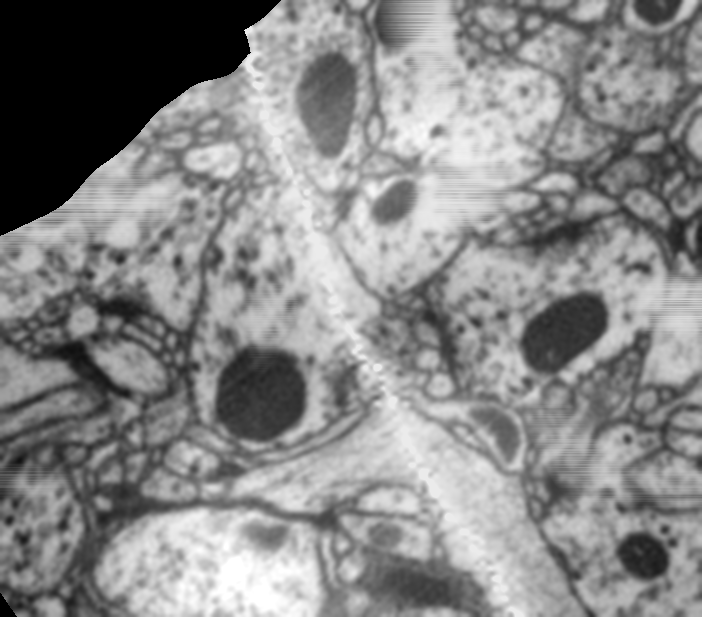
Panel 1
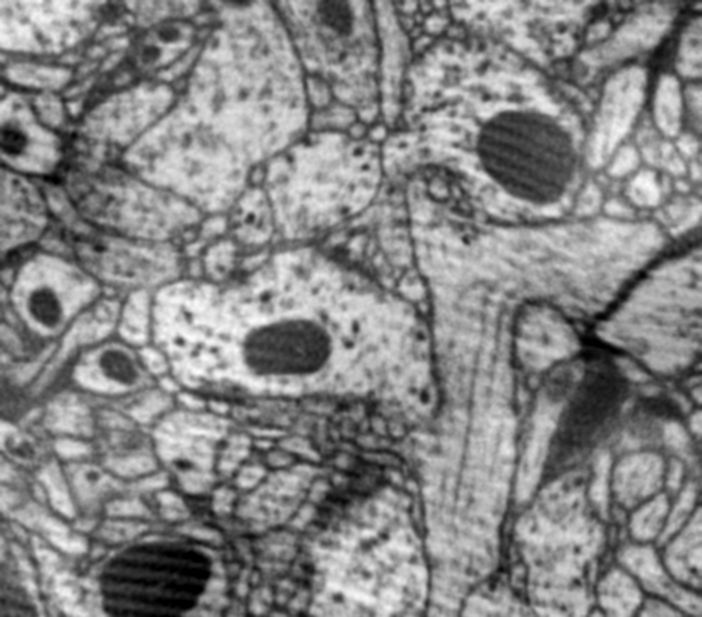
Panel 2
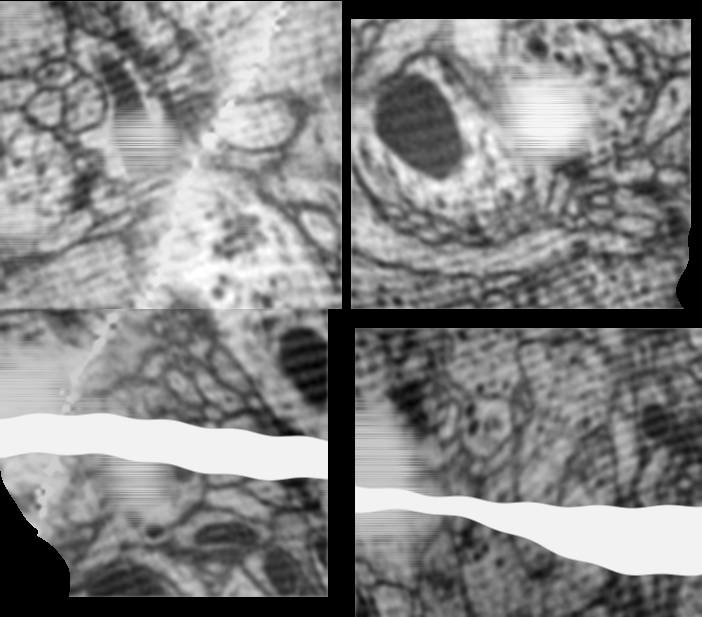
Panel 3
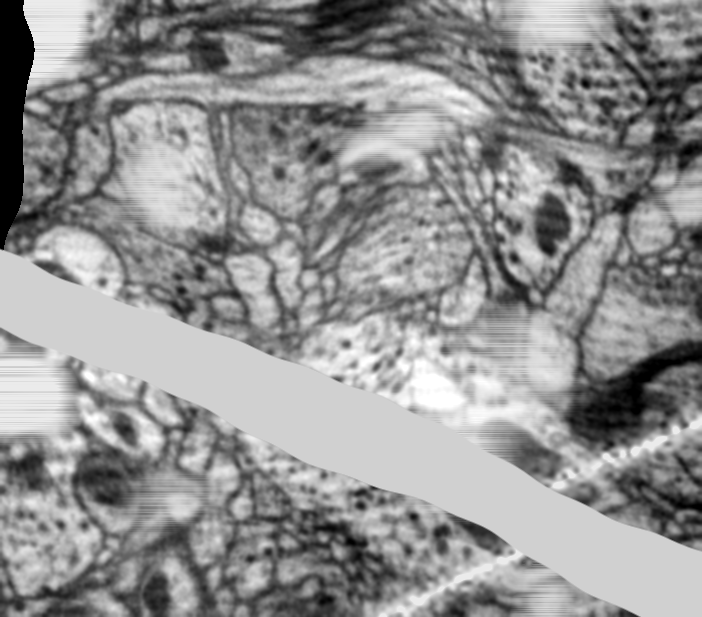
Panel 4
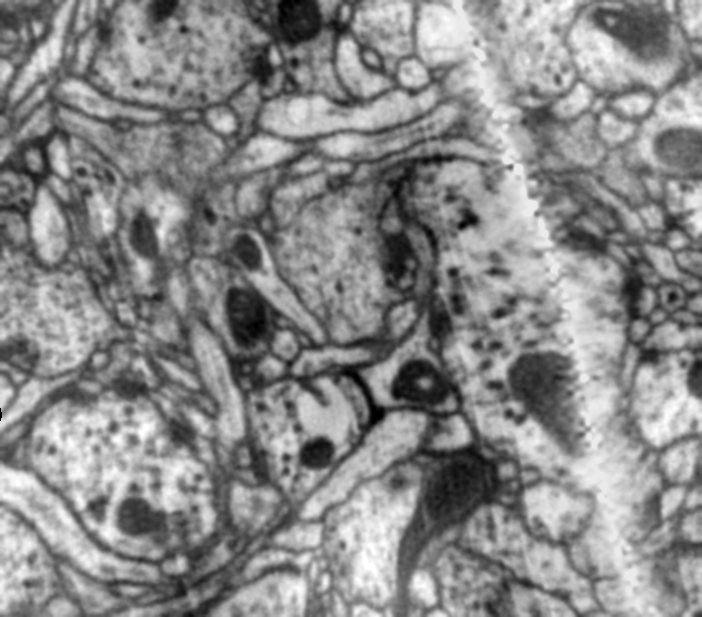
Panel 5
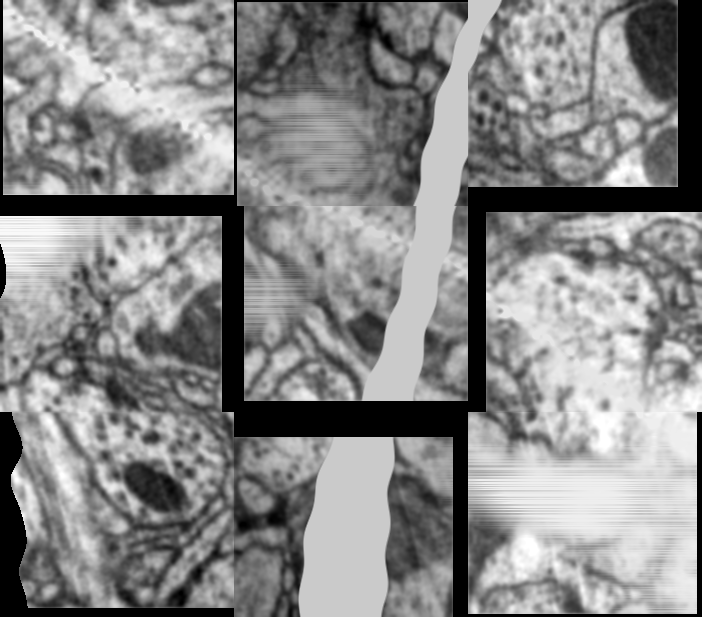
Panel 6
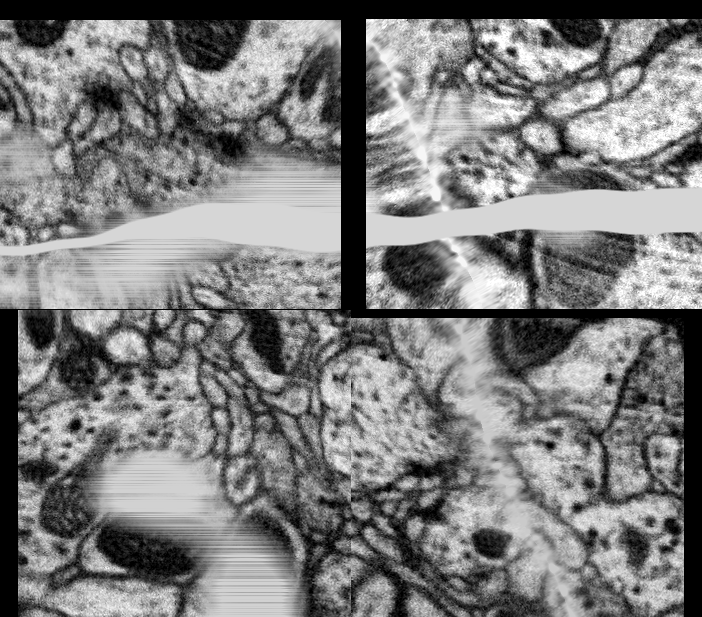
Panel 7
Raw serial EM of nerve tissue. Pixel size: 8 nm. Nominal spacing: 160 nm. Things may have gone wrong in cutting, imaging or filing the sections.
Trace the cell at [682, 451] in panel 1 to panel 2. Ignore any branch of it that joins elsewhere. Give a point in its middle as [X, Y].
[255, 470]

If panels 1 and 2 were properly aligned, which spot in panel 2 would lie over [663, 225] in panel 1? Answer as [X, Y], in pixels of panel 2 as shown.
[136, 322]

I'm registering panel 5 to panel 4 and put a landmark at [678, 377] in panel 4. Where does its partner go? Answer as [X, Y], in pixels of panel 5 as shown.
[418, 549]

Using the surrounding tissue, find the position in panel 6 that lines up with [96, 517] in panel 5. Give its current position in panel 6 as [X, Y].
[111, 475]

